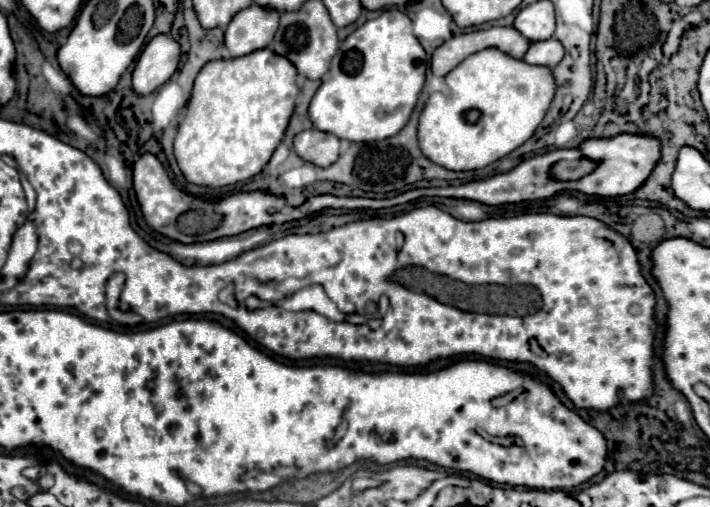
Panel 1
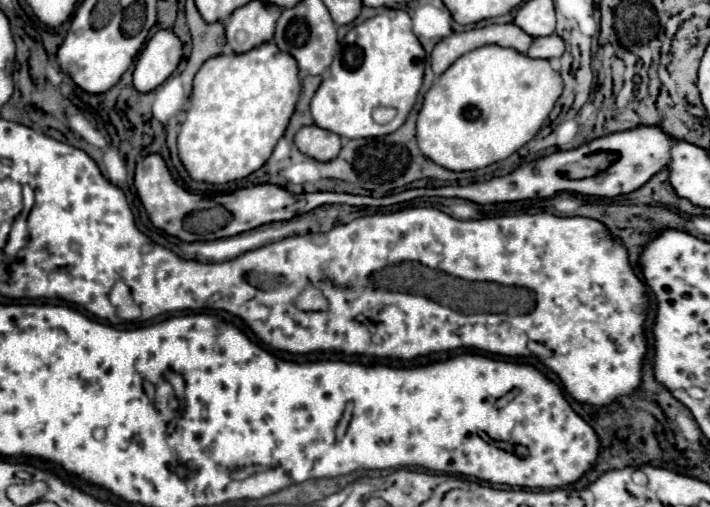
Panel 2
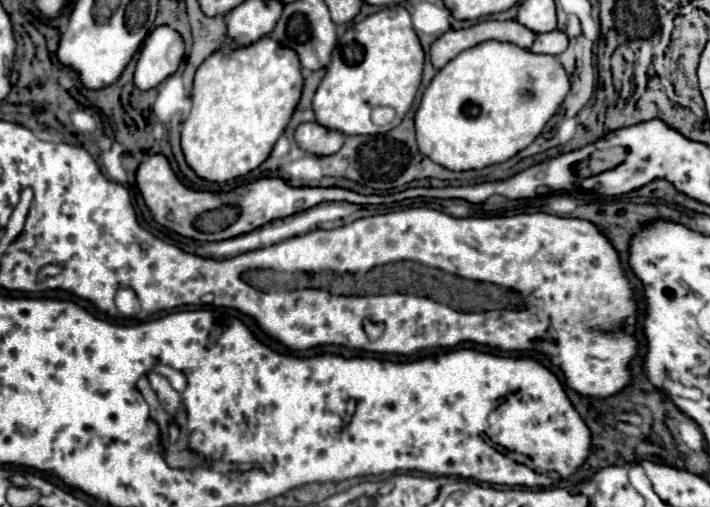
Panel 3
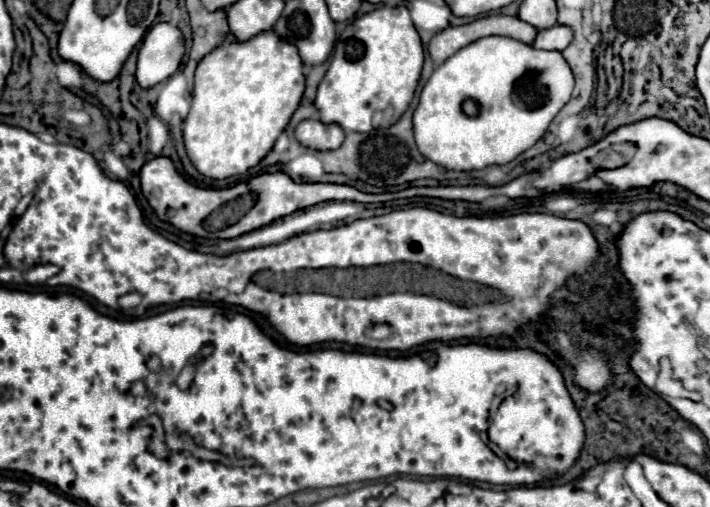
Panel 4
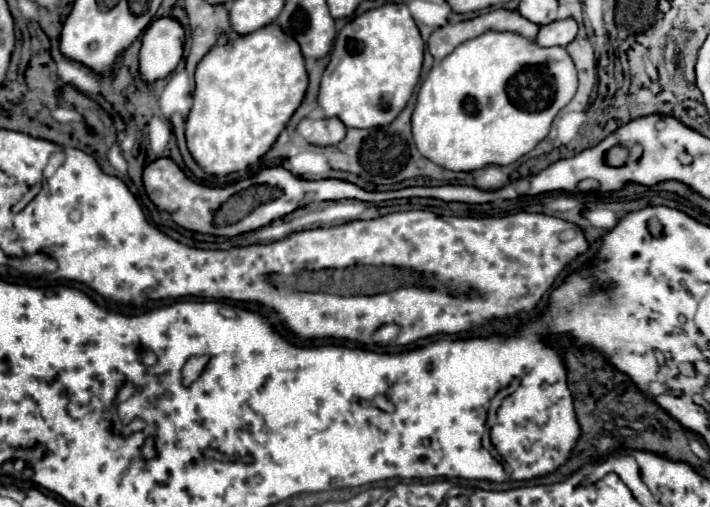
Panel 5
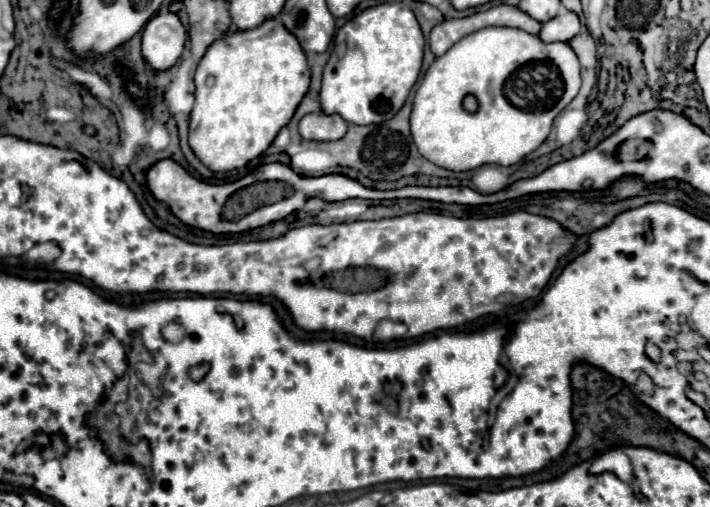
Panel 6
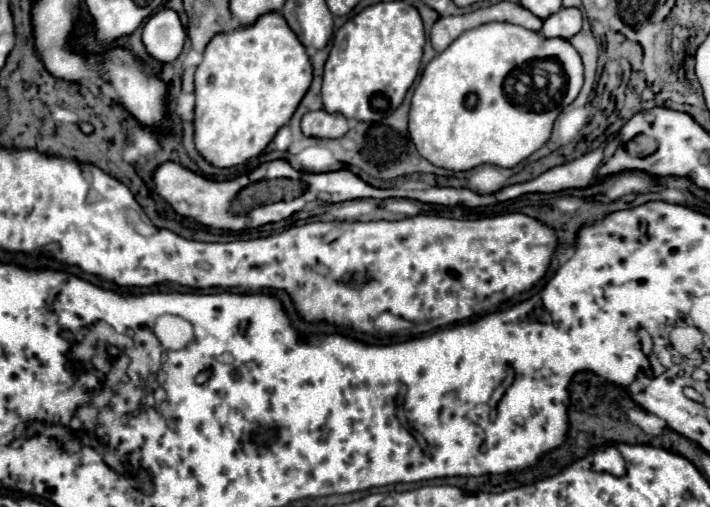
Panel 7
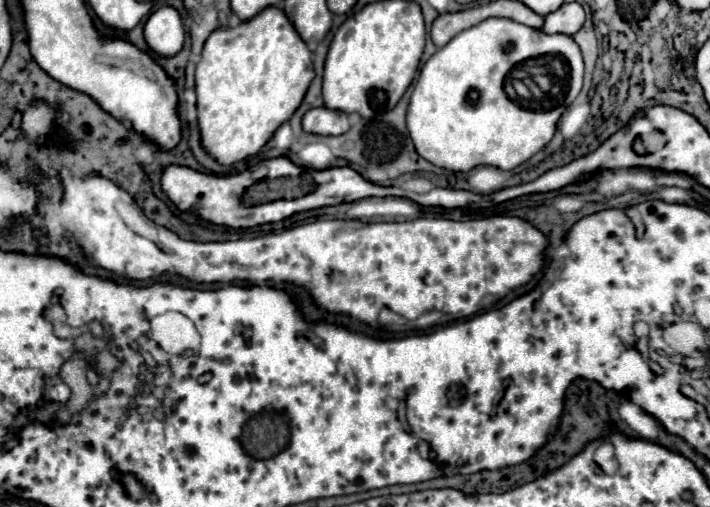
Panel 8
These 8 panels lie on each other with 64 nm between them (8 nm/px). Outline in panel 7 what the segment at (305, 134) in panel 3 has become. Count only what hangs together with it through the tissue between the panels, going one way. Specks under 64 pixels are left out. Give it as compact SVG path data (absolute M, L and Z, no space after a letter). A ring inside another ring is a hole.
M326 110L306 112L302 118L302 132L306 136L316 136L316 138L340 138L340 136L344 136L344 132L348 132L348 120L338 112L334 112L334 114L326 112Z

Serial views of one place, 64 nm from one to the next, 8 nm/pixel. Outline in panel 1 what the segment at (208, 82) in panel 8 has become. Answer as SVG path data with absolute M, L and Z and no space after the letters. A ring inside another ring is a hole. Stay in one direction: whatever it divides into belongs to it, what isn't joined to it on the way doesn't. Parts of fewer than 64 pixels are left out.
M262 48L240 58L220 58L208 62L196 76L186 116L174 140L174 154L186 180L198 186L228 186L258 174L280 144L294 112L298 96L296 74L296 66L272 48Z

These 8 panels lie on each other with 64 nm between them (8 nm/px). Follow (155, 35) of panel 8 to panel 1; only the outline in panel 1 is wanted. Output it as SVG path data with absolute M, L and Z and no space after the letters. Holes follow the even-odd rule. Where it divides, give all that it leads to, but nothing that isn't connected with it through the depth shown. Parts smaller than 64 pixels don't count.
M170 34L154 36L142 50L132 72L136 94L150 94L162 86L178 68L180 44Z

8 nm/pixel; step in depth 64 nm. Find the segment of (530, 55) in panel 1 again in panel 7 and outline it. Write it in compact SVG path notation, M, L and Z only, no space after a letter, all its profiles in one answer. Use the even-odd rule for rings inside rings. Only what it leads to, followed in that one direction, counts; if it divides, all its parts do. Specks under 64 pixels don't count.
M560 8L560 12L548 16L540 30L546 38L566 38L570 40L582 28L582 12L578 8Z

